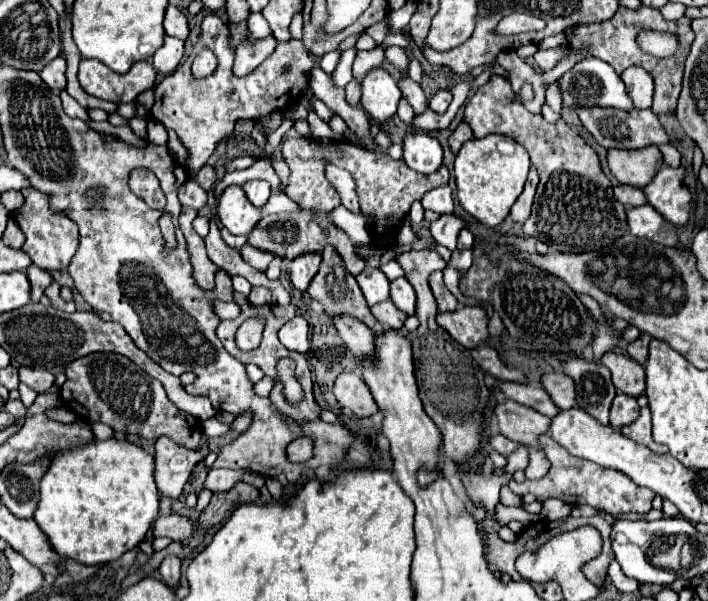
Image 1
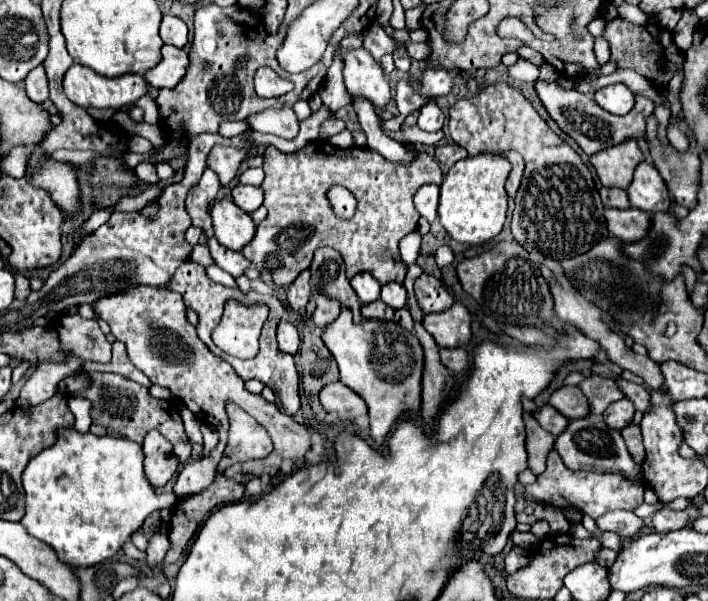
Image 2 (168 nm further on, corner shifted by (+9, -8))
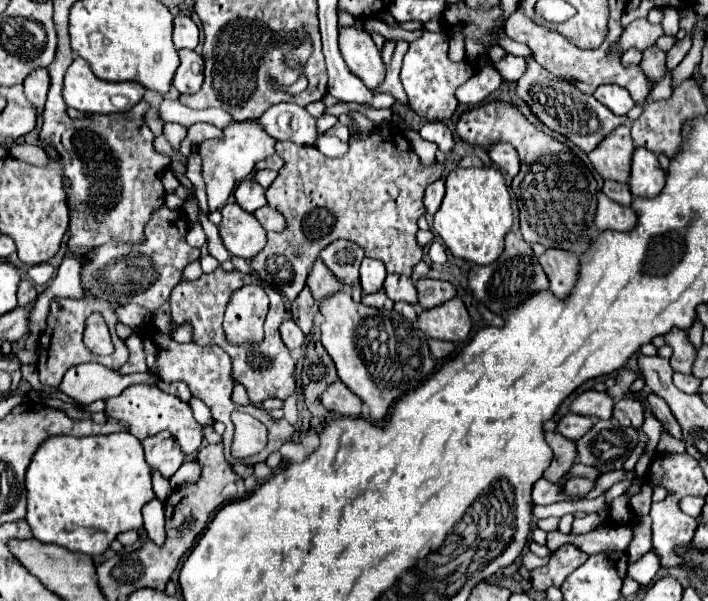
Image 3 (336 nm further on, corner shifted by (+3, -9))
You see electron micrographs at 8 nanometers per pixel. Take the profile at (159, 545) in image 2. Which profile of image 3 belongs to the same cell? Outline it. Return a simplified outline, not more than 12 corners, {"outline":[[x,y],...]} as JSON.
{"outline":[[163,502],[143,508],[143,528],[151,542],[165,542]]}

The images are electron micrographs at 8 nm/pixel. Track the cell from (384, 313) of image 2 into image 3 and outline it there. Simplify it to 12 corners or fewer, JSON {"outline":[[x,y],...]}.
{"outline":[[385,292],[367,294],[361,302],[379,310],[391,310]]}

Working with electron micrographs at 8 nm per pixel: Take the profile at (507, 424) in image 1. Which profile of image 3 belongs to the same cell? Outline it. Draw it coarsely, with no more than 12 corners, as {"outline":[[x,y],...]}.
{"outline":[[545,432],[551,446],[551,466],[543,478],[561,480],[577,458],[575,442],[559,432]]}

